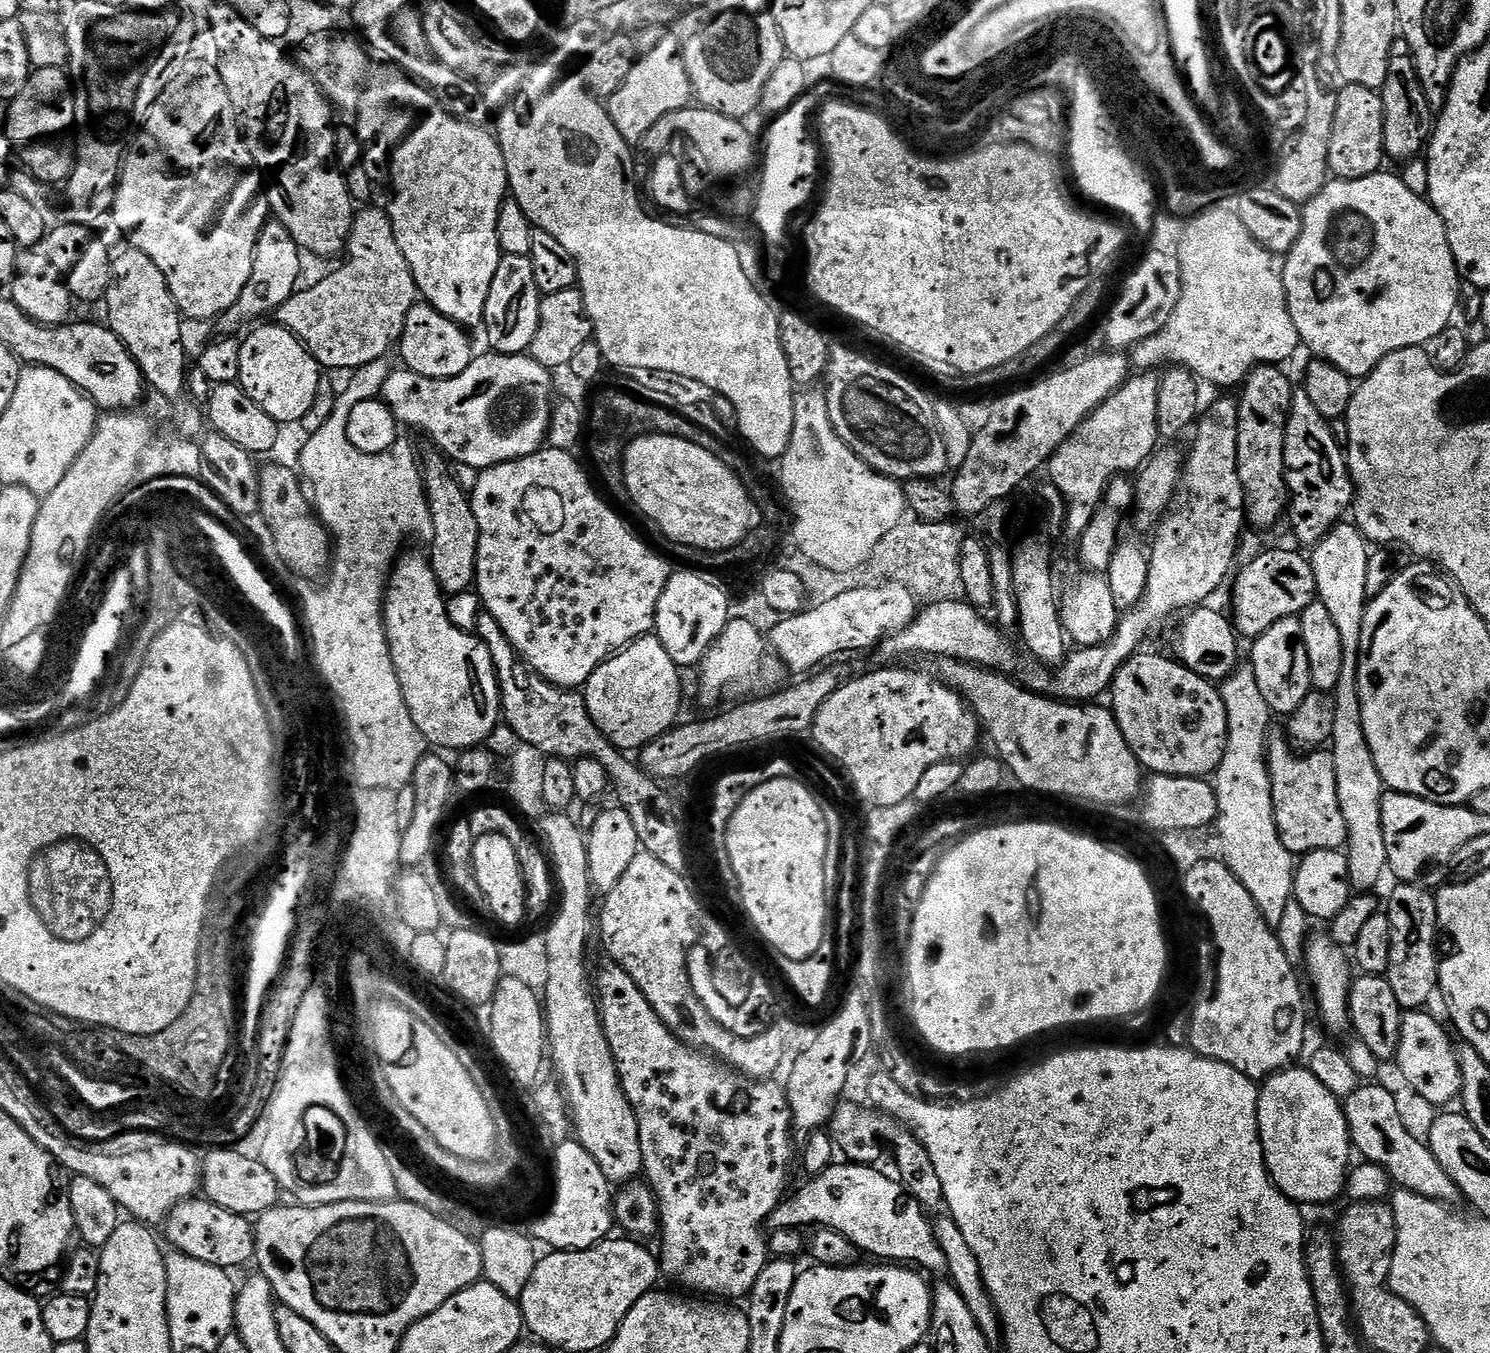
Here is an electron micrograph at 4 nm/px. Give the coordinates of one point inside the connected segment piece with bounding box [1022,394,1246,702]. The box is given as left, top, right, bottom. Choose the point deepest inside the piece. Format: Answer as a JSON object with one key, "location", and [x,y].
{"location":[1195,546]}

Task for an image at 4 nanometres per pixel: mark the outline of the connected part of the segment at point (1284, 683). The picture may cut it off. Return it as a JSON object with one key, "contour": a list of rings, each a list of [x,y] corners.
{"contour":[[[1299,619],[1283,620],[1266,634],[1255,637],[1252,648],[1250,666],[1258,678],[1258,686],[1262,689],[1262,698],[1266,698],[1268,707],[1273,713],[1291,714],[1302,706],[1302,698],[1313,691],[1312,675],[1310,674],[1310,658],[1306,654],[1306,642],[1302,638],[1302,626]]]}

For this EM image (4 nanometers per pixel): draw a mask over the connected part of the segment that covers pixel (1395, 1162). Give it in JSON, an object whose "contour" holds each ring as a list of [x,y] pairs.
{"contour":[[[1375,1082],[1361,1083],[1350,1096],[1343,1101],[1344,1117],[1348,1123],[1348,1133],[1352,1135],[1352,1146],[1357,1153],[1360,1152],[1372,1164],[1381,1164],[1387,1175],[1393,1181],[1397,1180],[1399,1187],[1409,1192],[1418,1192],[1423,1196],[1428,1196],[1431,1200],[1440,1200],[1443,1204],[1449,1206],[1455,1205],[1461,1199],[1458,1186],[1454,1182],[1454,1178],[1450,1178],[1450,1174],[1446,1174],[1446,1170],[1442,1170],[1442,1162],[1438,1162],[1438,1158],[1434,1158],[1434,1154],[1429,1150],[1427,1143],[1418,1138],[1414,1138],[1410,1131],[1406,1130],[1406,1125],[1402,1122],[1402,1117],[1398,1114],[1397,1103],[1390,1091],[1384,1090],[1380,1084]]]}

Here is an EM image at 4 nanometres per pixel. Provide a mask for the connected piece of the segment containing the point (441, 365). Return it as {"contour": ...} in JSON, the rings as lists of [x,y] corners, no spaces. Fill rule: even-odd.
{"contour":[[[418,302],[406,314],[406,326],[400,336],[398,353],[404,359],[403,367],[414,374],[422,374],[426,378],[445,380],[462,374],[474,359],[472,340],[467,331],[446,318],[438,310],[434,310],[426,302]]]}

